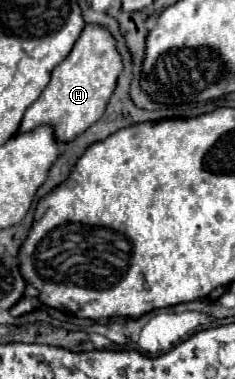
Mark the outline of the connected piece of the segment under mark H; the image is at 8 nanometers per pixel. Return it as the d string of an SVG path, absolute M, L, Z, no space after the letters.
M87 23L81 31L73 51L51 73L51 81L41 97L25 111L19 133L31 131L37 125L53 125L57 141L73 141L87 127L91 127L107 109L107 103L117 87L123 71L123 57L117 53L117 41L103 25Z

